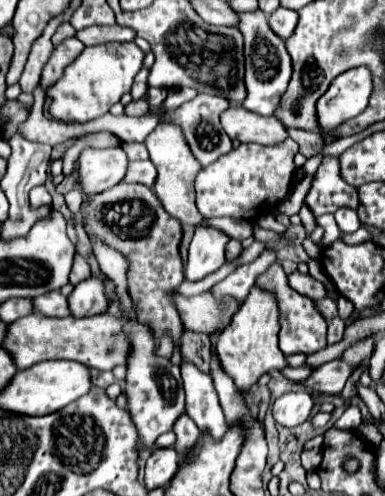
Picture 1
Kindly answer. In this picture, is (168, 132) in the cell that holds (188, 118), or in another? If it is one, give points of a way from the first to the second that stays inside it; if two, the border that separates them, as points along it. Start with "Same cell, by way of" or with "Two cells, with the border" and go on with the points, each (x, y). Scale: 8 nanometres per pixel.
Two cells, with the border (162, 122), (172, 122), (182, 126), (184, 135), (188, 140), (191, 152), (203, 166)

